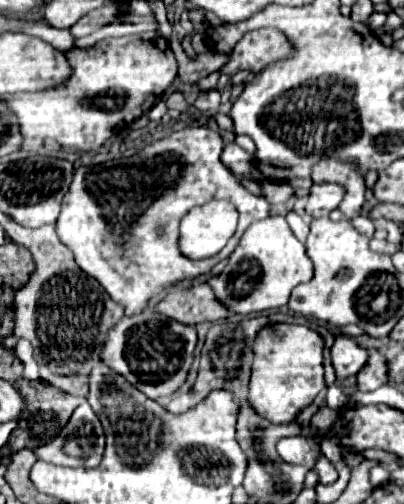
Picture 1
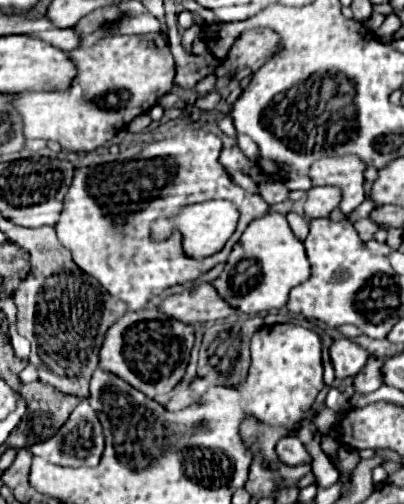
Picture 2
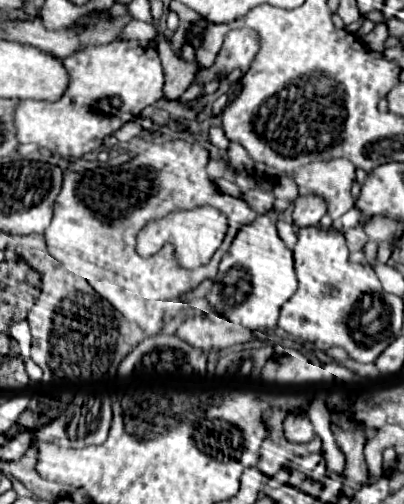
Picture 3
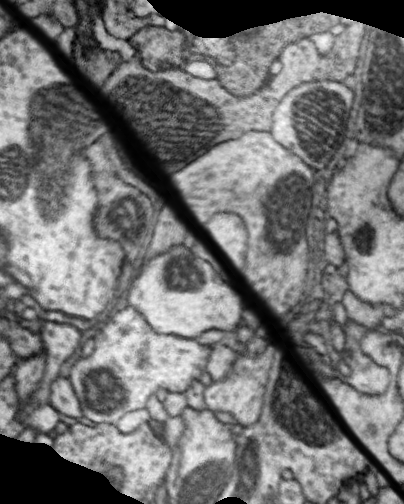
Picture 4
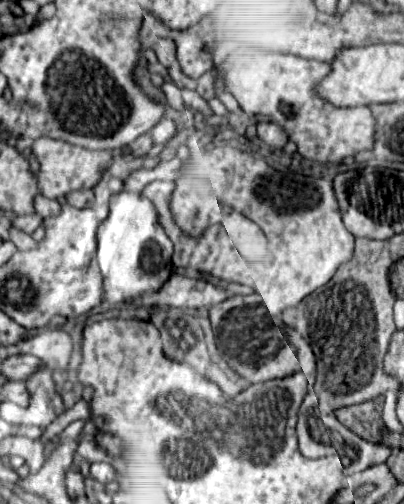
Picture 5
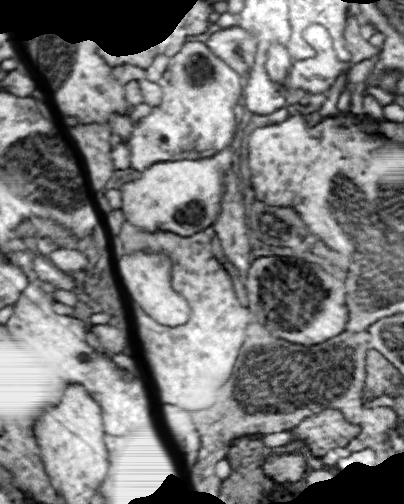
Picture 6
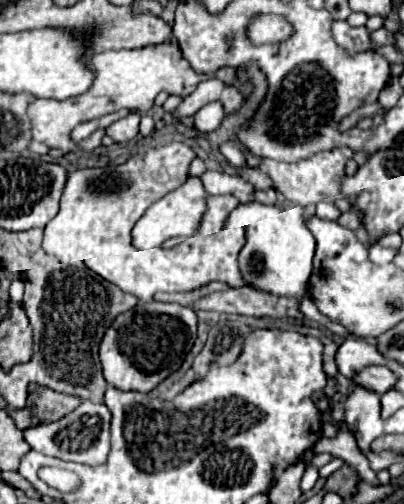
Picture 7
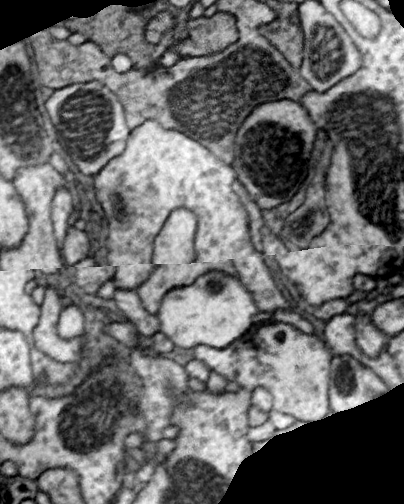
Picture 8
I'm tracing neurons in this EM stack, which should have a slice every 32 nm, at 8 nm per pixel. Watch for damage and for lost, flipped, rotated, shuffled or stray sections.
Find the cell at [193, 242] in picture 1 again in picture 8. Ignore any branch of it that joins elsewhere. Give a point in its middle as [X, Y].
[175, 253]

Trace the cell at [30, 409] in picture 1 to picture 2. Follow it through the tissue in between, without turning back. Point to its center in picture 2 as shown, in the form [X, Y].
[48, 409]

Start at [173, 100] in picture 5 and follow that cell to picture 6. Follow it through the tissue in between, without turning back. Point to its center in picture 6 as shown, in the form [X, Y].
[70, 259]

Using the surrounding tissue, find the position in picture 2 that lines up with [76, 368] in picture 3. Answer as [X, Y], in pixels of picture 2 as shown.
[62, 338]

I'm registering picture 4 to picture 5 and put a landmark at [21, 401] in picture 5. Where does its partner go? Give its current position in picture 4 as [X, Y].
[0, 351]

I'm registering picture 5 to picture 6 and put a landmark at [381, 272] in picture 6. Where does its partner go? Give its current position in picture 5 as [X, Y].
[253, 421]

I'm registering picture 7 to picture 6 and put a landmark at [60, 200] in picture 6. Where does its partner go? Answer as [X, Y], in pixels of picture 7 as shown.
[270, 114]

